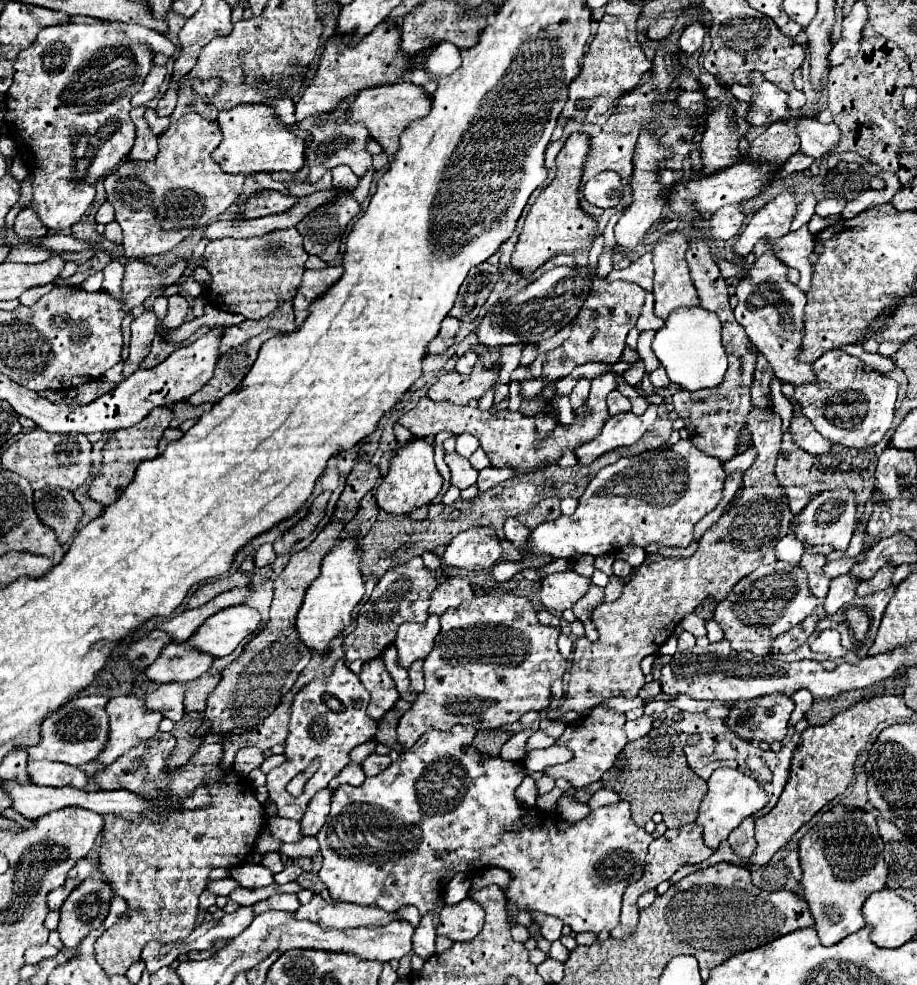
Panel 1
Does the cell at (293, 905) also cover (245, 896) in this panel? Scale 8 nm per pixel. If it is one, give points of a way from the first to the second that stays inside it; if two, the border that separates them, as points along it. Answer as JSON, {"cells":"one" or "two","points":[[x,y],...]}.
{"cells":"two","points":[[252,906],[255,903],[264,901],[265,899],[272,897],[273,895],[297,894]]}

